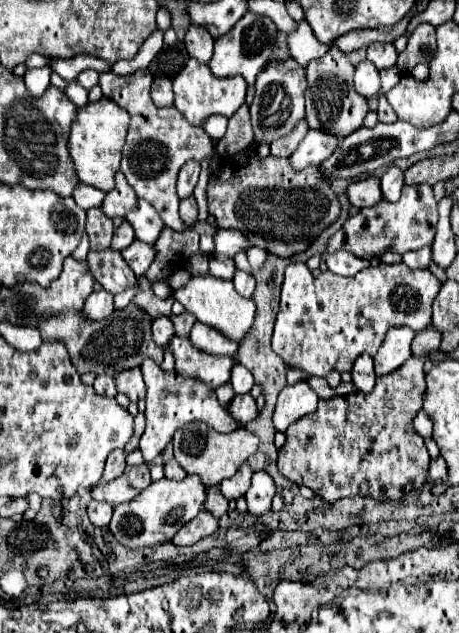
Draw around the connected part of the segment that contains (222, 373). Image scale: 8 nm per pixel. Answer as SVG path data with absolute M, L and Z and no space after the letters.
M173 337L169 343L175 353L175 367L185 377L193 377L205 381L211 389L227 383L231 379L231 369L237 365L237 359L225 359L221 355L205 355L205 351L197 351L189 337Z

